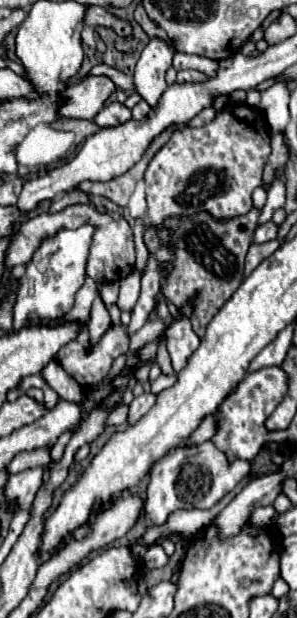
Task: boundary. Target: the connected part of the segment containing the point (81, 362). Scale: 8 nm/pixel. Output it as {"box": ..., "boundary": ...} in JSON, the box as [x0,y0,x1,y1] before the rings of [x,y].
{"box":[55,326,129,386],"boundary":[[[83,326],[83,332],[79,332],[79,340],[73,340],[71,344],[65,344],[59,350],[59,356],[55,358],[69,376],[73,376],[81,386],[91,386],[103,380],[103,376],[109,372],[113,360],[129,350],[129,338],[125,334],[125,326],[111,326],[111,332],[99,340],[95,346],[95,352],[87,354],[87,326]]]}

